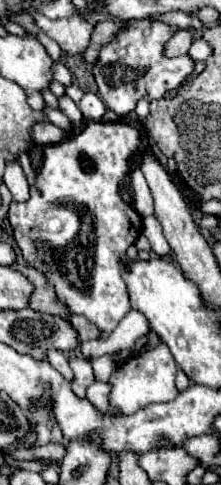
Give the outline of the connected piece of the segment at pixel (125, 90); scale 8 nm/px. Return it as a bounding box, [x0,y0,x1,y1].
[93,20,195,116]

